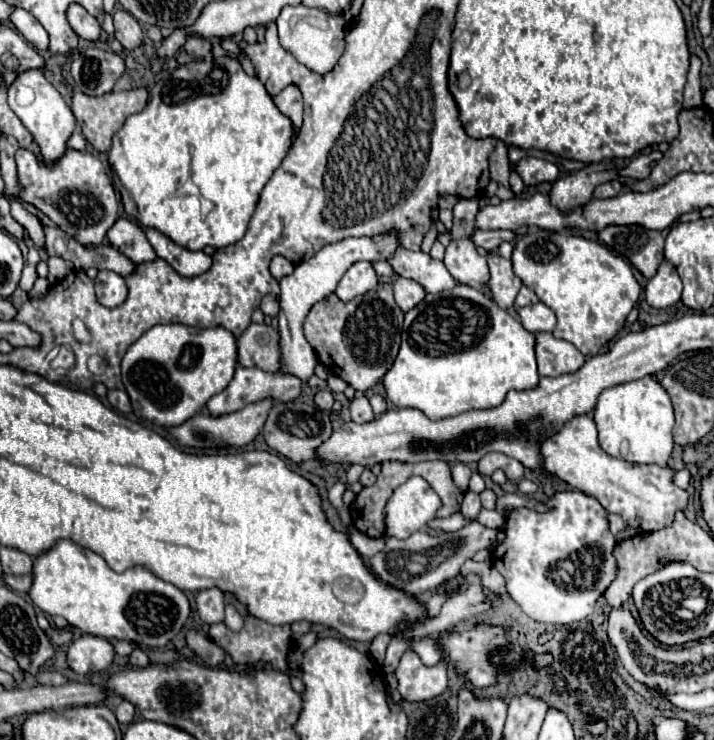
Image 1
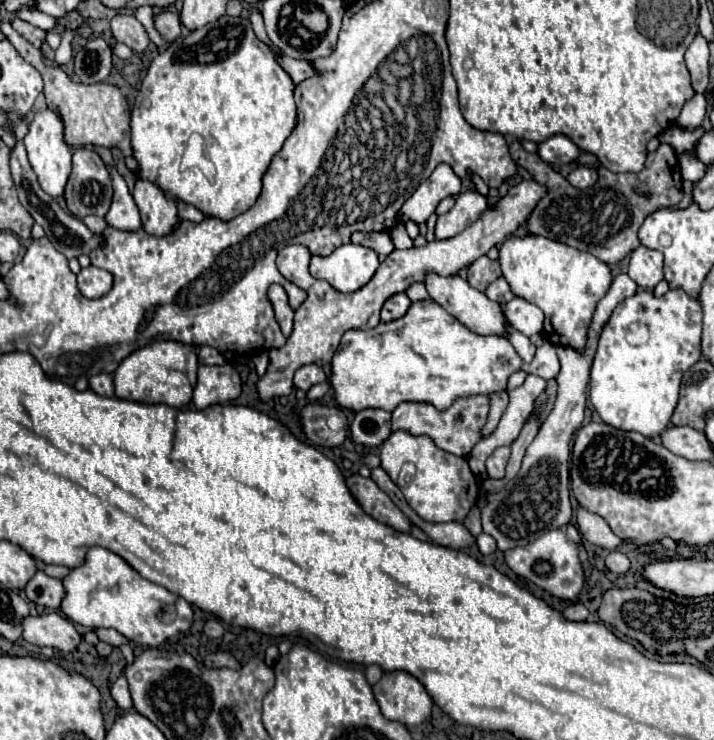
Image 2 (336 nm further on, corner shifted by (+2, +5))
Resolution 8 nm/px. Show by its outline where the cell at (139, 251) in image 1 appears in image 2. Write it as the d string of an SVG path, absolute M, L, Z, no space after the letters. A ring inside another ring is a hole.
M110 167L112 183L114 183L114 201L110 205L110 211L106 215L106 221L110 227L122 229L122 231L138 231L142 227L138 207L132 199L132 193L128 191L126 181L118 175L116 169Z

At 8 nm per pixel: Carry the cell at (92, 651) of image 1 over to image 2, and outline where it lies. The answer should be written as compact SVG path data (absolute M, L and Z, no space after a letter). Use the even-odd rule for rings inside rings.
M62 613L28 615L22 621L22 637L38 647L54 647L60 651L74 651L82 639L74 623Z

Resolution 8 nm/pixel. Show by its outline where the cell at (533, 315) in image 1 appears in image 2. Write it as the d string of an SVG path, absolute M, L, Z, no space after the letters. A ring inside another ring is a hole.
M514 297L512 301L508 301L504 305L504 311L506 311L506 319L508 319L510 327L524 333L526 337L542 331L544 315L542 315L540 307L528 303L528 301L520 299L520 297Z

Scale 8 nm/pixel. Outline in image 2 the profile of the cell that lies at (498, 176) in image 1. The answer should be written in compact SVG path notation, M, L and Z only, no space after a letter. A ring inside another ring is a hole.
M660 145L654 153L648 153L646 165L640 173L612 173L606 167L598 167L598 181L588 189L572 187L558 171L544 163L538 153L526 153L518 147L512 151L512 157L534 177L536 183L546 187L546 197L538 201L526 219L526 229L534 235L592 253L608 265L622 261L640 245L638 227L650 211L684 203L682 177L678 161L674 159L676 151L670 145Z

